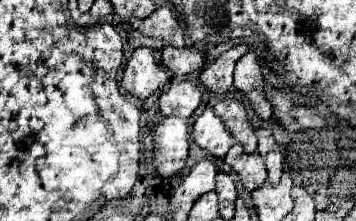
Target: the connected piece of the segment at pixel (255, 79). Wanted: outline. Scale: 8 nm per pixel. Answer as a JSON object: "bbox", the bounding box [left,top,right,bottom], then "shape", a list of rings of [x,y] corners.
{"bbox":[234,50,272,120],"shape":[[[254,50],[246,52],[238,64],[236,64],[236,72],[234,72],[234,88],[244,92],[256,114],[262,120],[268,120],[272,116],[272,104],[266,100],[264,94],[264,76],[262,76],[262,68],[260,68],[260,60],[256,56]]]}

